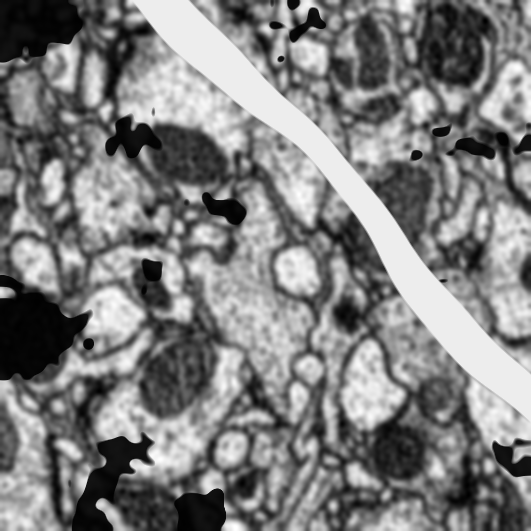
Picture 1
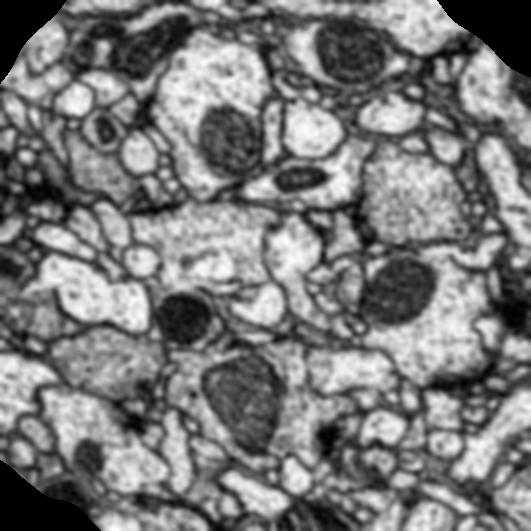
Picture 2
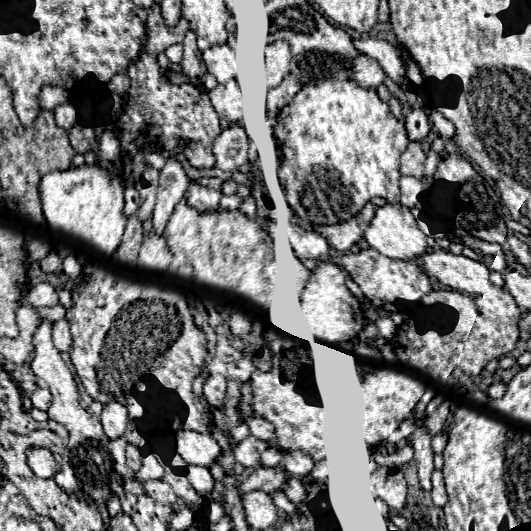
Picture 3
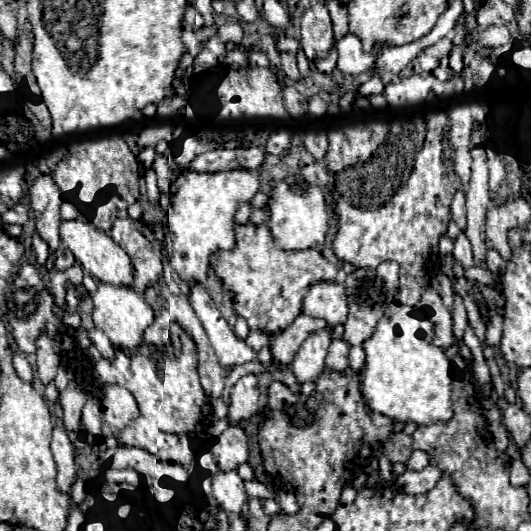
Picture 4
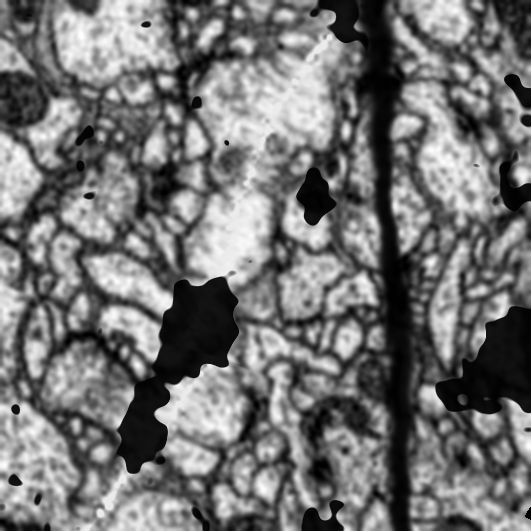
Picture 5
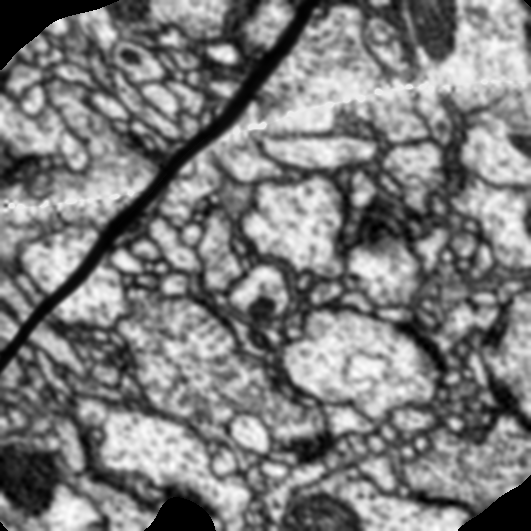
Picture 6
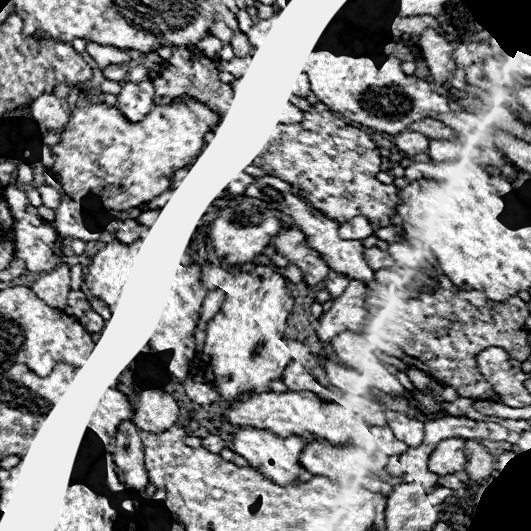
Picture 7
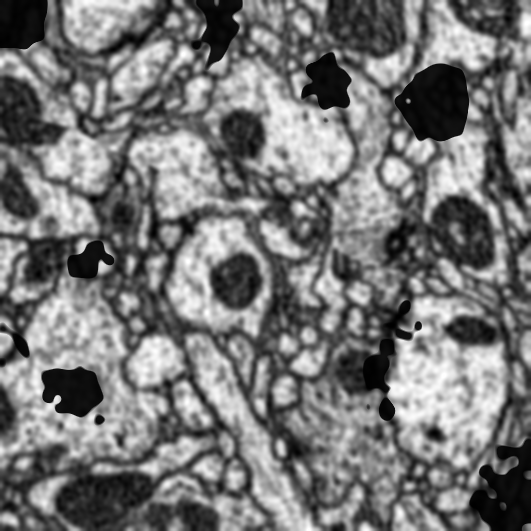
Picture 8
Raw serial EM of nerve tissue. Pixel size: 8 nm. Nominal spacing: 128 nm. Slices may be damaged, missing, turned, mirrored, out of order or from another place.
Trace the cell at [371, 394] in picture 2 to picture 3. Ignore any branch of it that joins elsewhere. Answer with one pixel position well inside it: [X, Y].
[212, 389]

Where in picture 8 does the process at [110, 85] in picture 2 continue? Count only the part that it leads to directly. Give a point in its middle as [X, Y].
[209, 467]

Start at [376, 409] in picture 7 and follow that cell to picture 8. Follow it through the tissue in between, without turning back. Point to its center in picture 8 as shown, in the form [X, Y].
[226, 441]

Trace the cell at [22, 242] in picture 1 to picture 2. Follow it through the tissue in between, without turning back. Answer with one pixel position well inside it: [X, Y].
[394, 114]

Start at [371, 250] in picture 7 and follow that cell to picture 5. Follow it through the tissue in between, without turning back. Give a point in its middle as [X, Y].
[377, 333]

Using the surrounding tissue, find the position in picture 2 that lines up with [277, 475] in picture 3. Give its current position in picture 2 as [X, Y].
[440, 411]

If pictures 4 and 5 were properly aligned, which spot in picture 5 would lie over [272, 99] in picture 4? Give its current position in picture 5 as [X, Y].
[277, 81]

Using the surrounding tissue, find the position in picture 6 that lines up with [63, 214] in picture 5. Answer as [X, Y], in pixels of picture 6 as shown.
[445, 158]

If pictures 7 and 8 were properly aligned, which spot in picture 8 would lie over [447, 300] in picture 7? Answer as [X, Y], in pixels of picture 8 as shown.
[365, 416]

